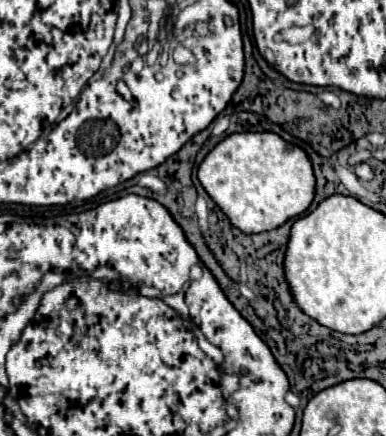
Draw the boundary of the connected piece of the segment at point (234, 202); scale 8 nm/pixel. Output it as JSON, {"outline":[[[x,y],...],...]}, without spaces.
{"outline":[[[246,131],[228,135],[204,157],[204,161],[198,167],[198,179],[204,185],[206,193],[228,215],[232,225],[236,225],[244,233],[262,233],[284,225],[288,219],[304,213],[310,207],[316,193],[316,177],[308,153],[302,147],[292,145],[270,131],[264,133]]]}

